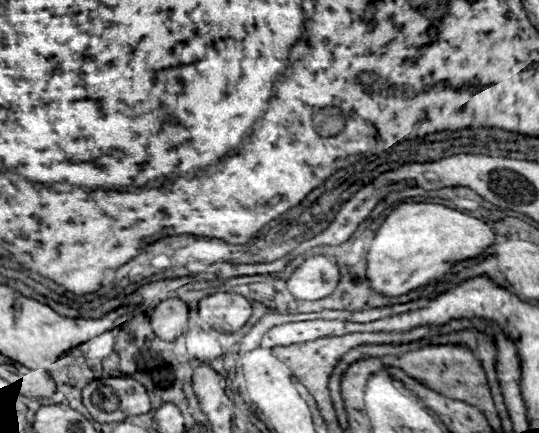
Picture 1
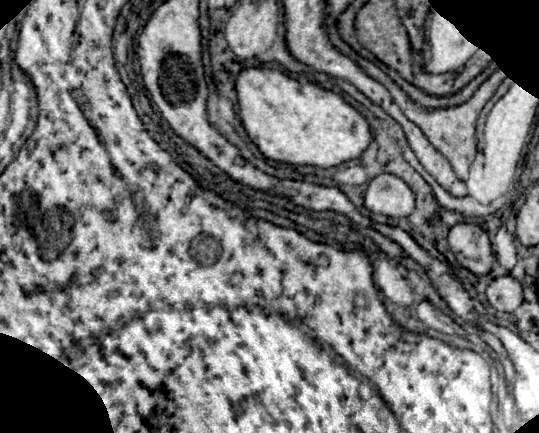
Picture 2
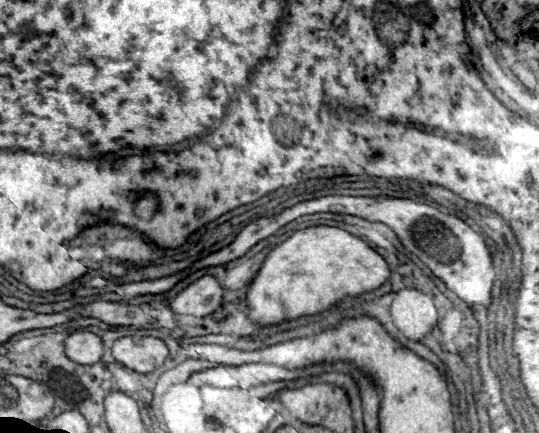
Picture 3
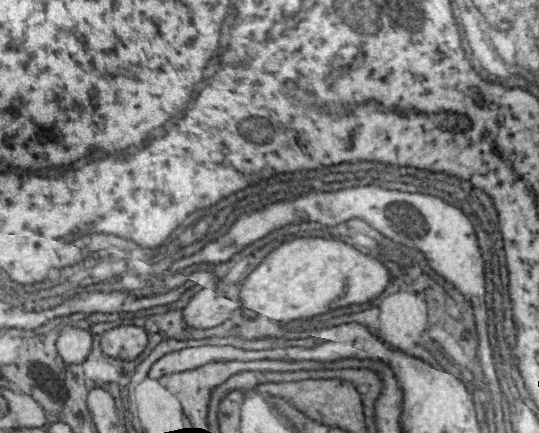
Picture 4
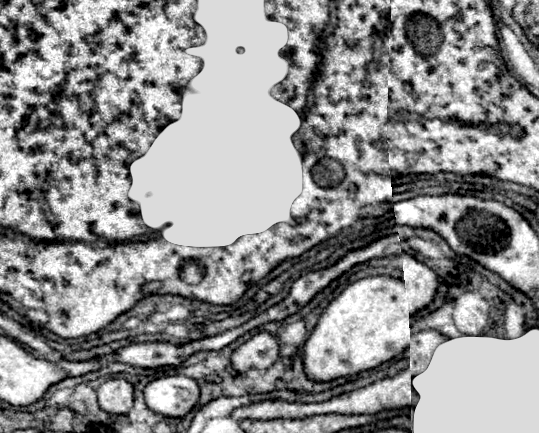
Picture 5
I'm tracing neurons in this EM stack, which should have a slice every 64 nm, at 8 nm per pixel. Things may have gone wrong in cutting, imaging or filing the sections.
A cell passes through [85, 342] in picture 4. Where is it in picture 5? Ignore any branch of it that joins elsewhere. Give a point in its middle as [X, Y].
[115, 396]

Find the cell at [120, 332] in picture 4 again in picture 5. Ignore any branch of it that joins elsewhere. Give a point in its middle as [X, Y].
[174, 396]

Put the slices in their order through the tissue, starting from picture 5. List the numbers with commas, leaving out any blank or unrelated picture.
5, 3, 2, 1, 4

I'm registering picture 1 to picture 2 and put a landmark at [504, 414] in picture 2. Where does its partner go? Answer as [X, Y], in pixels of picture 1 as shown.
[29, 284]

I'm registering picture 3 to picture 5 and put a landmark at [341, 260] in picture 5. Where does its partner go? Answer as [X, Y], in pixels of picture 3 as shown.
[291, 212]

